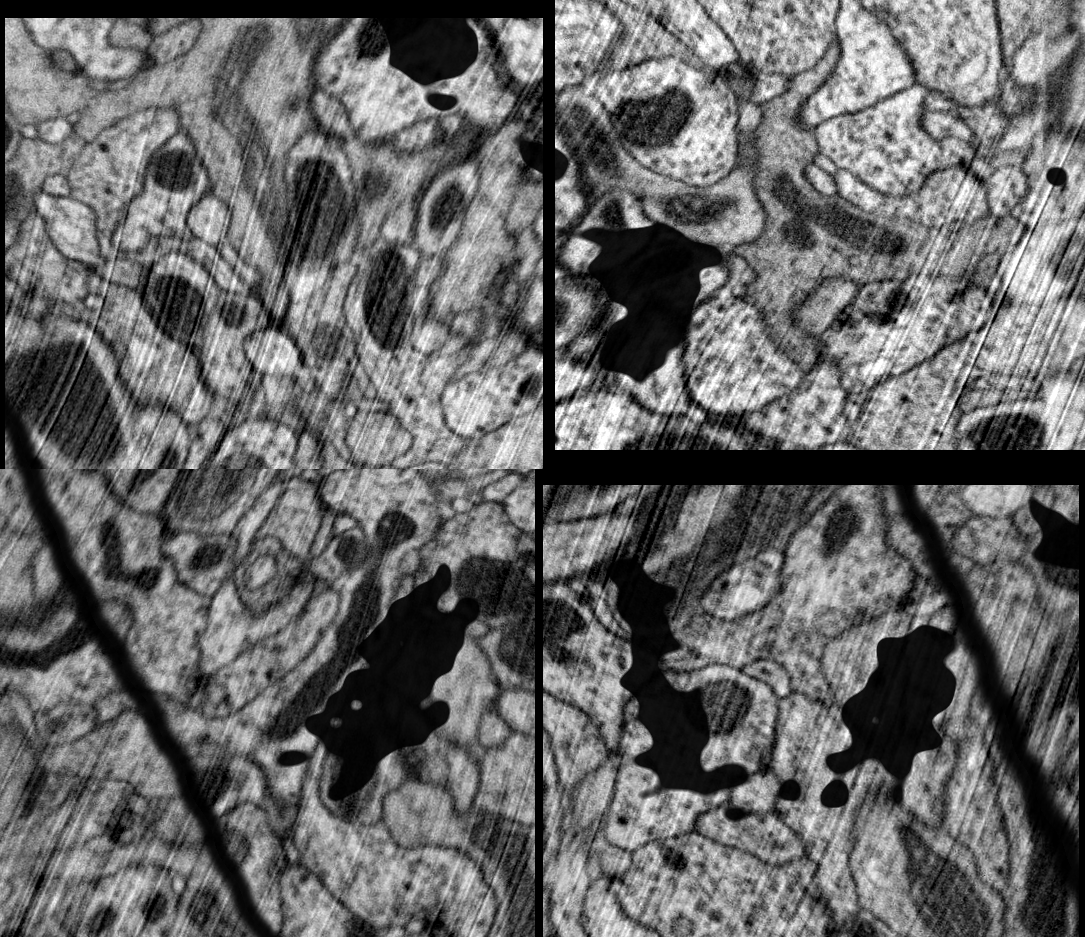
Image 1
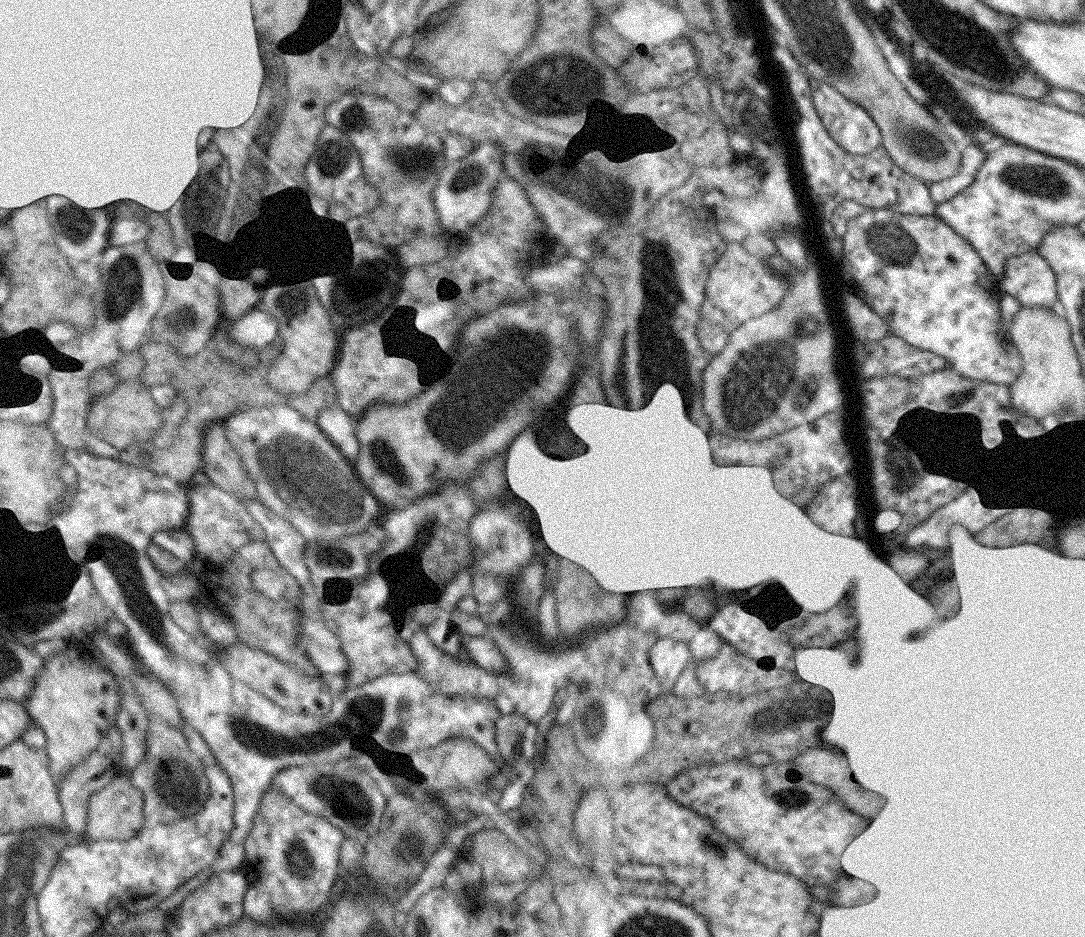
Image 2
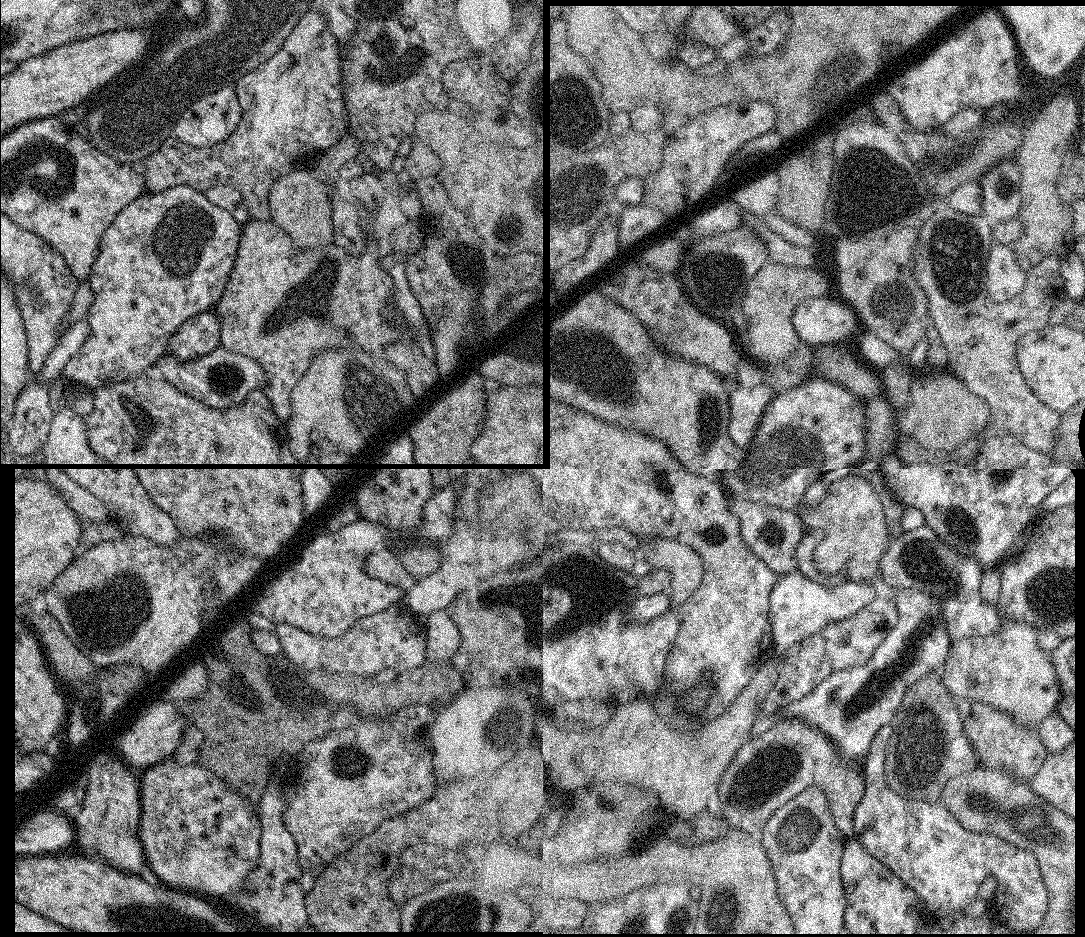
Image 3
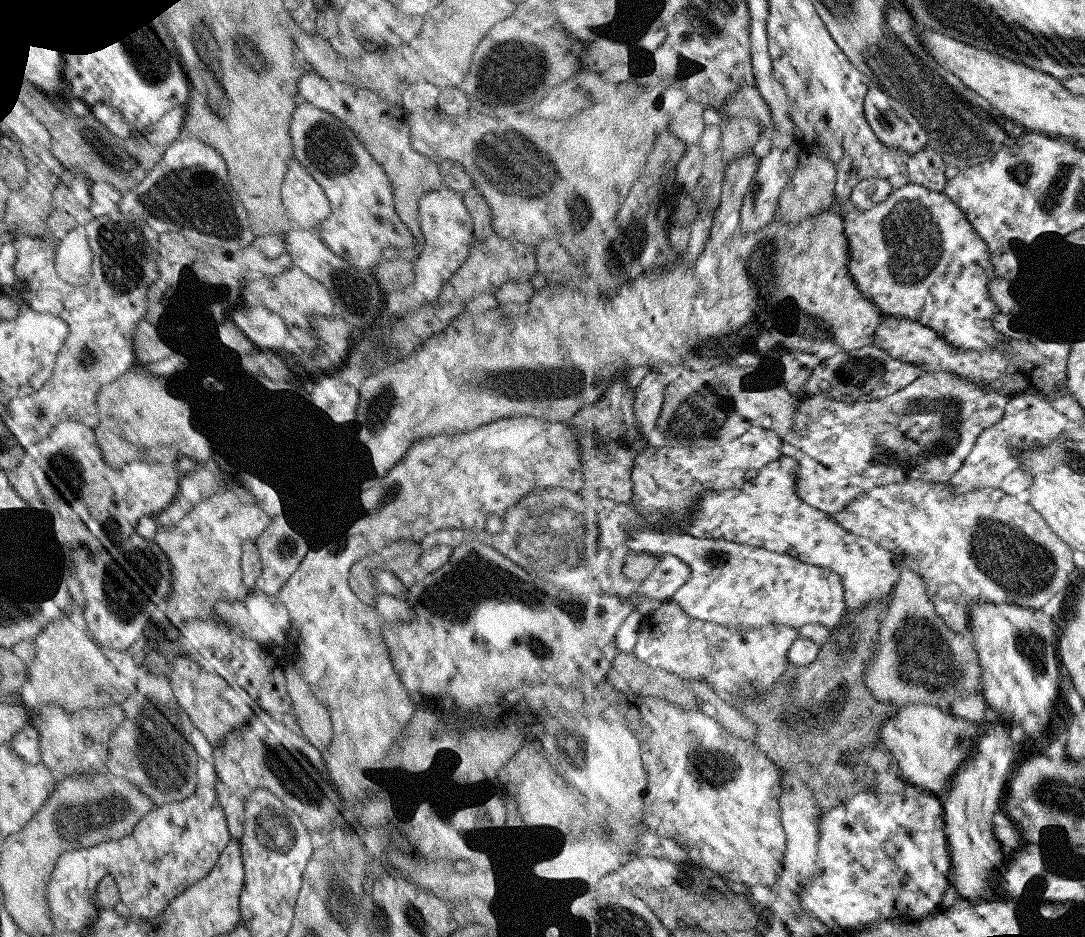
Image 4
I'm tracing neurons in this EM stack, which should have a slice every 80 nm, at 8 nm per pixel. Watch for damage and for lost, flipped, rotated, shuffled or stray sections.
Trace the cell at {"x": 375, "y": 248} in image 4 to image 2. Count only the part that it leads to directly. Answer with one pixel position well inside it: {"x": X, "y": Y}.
{"x": 333, "y": 172}

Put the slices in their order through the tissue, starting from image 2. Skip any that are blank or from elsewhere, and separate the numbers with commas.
2, 1, 3, 4

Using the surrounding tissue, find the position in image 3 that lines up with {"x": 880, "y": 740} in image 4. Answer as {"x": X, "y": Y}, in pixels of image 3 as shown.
{"x": 202, "y": 722}

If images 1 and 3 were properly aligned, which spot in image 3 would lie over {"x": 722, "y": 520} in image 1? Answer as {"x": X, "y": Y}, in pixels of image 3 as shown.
{"x": 196, "y": 45}

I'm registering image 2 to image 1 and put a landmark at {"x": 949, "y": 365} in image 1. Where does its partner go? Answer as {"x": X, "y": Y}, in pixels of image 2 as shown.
{"x": 700, "y": 849}

